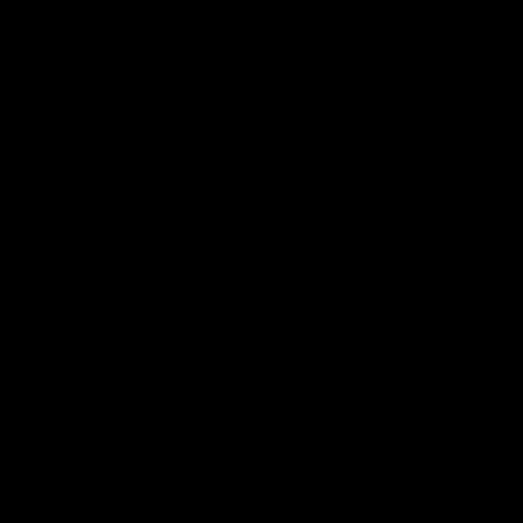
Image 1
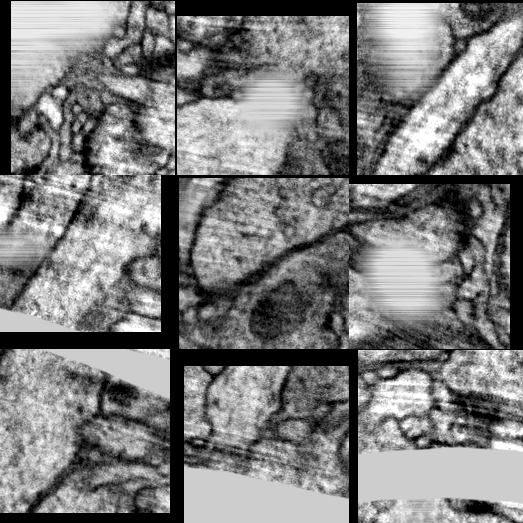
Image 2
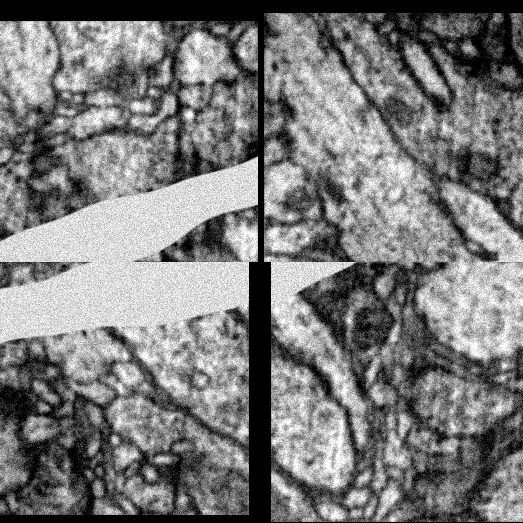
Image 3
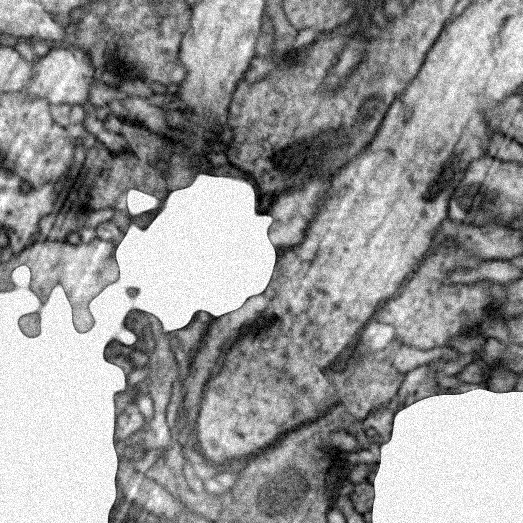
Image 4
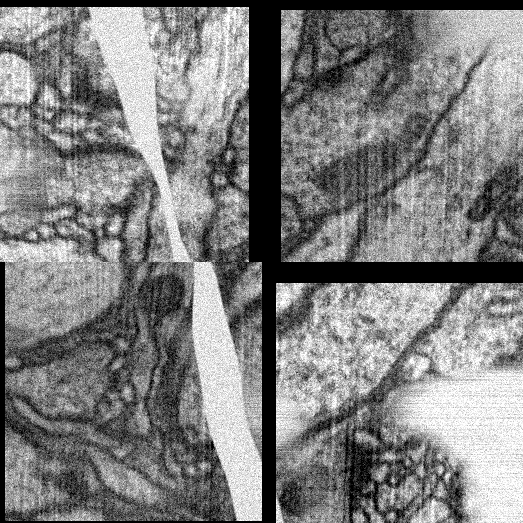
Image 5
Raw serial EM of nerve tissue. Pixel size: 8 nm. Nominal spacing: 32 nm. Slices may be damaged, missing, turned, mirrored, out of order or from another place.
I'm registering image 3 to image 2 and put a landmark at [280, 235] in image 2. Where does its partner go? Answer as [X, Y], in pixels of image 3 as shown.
[241, 425]

